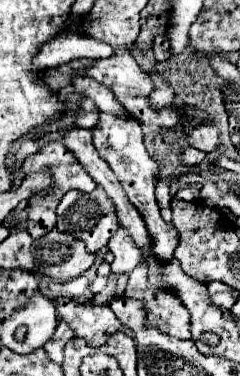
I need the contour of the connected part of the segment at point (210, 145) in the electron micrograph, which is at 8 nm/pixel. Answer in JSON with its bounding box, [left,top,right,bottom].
[188,125,220,153]

